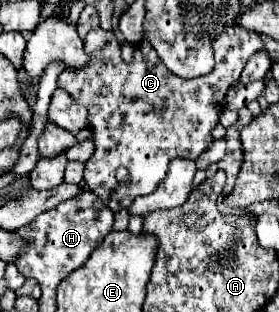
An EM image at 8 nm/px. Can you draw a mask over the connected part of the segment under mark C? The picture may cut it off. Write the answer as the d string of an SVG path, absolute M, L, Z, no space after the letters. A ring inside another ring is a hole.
M231 26L217 34L213 38L213 54L215 54L215 70L213 74L205 74L201 78L181 78L167 70L167 66L161 62L157 52L149 46L149 40L143 38L133 48L133 60L127 64L121 58L121 48L113 32L107 30L93 30L85 38L85 54L89 54L89 66L85 70L63 70L57 78L57 86L69 92L79 104L91 102L87 106L87 126L93 132L95 152L85 164L85 182L87 188L97 194L105 206L109 206L113 212L119 212L123 208L129 208L133 204L133 198L151 194L157 188L157 182L161 182L167 174L167 166L173 158L197 158L209 144L211 144L211 130L219 122L219 114L223 108L225 92L239 82L241 72L245 68L245 62L251 54L263 48L263 40L245 28ZM119 166L125 166L129 170L129 182L119 184L115 180L115 172Z

